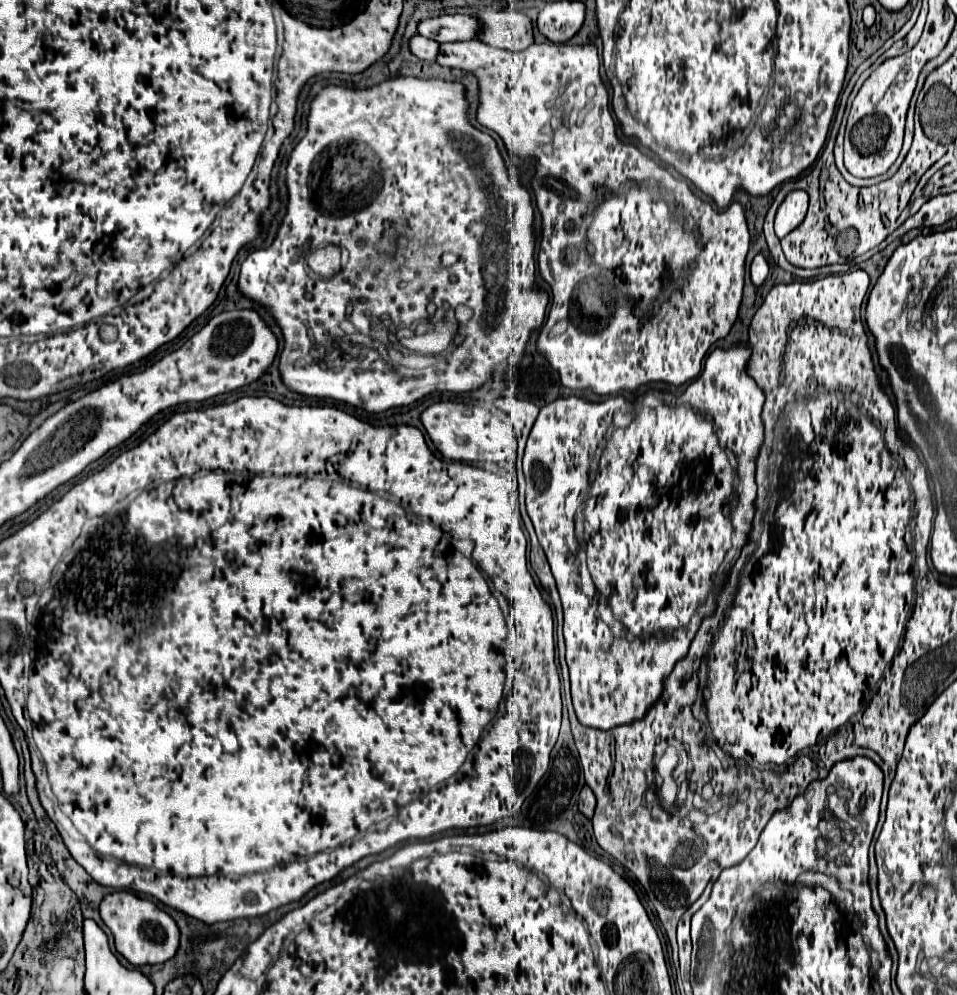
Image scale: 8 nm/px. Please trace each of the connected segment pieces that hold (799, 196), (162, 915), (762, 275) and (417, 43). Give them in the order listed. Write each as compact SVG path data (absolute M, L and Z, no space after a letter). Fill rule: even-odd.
M791 190L785 200L781 202L777 214L775 214L775 234L779 238L783 238L785 234L789 234L791 230L795 230L805 214L807 214L807 192L805 190Z
M125 890L107 894L101 902L101 918L115 938L117 952L133 966L163 964L177 954L179 928L175 920L167 912L159 910L151 900L143 900Z
M757 254L755 258L753 258L753 262L751 262L751 280L753 280L753 284L755 286L759 286L759 284L763 284L763 280L767 278L767 274L769 274L769 264L767 264L767 260L761 256L761 254Z
M413 36L411 38L411 52L421 60L435 60L439 54L439 42L429 40L425 36Z

